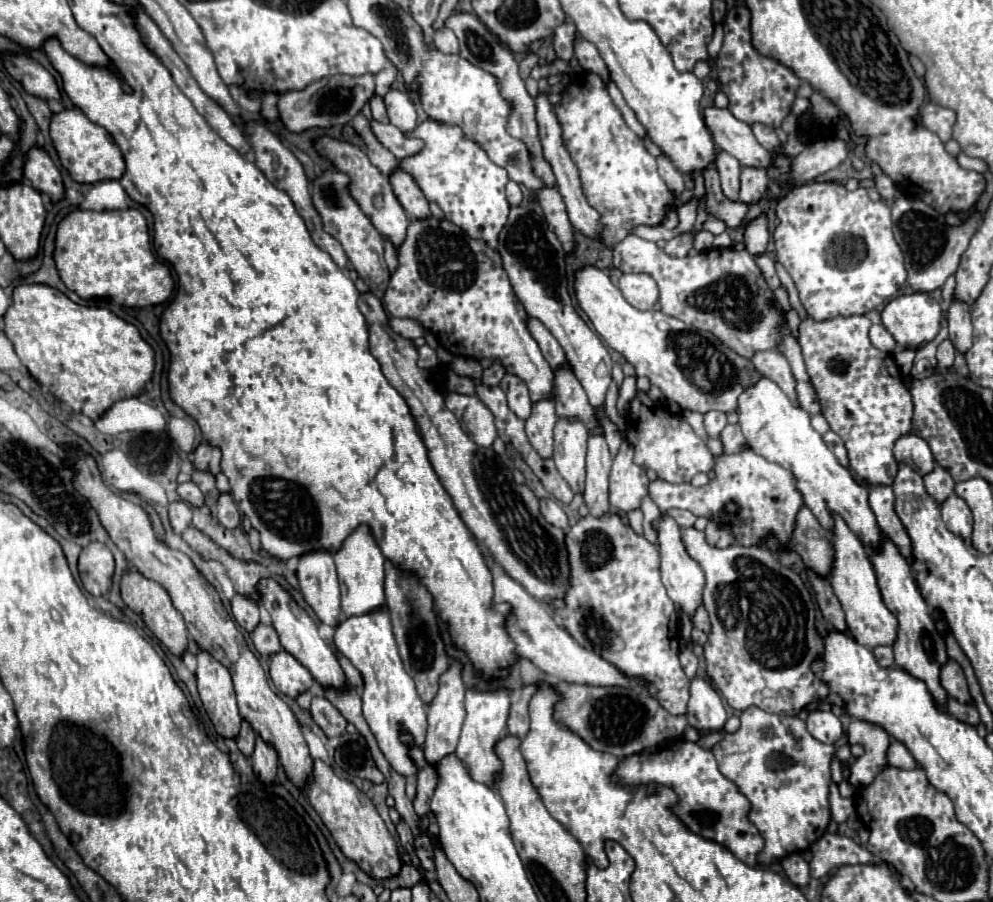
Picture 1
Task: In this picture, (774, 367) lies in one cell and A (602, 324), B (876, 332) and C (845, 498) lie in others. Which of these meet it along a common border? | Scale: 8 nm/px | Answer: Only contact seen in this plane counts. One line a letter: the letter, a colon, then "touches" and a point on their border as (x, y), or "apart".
A: touches (754, 367)
B: apart
C: touches (780, 387)

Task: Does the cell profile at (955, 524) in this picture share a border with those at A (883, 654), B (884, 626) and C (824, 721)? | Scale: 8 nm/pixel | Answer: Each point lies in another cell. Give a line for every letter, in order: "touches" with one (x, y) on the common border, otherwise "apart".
A: apart
B: apart
C: apart

